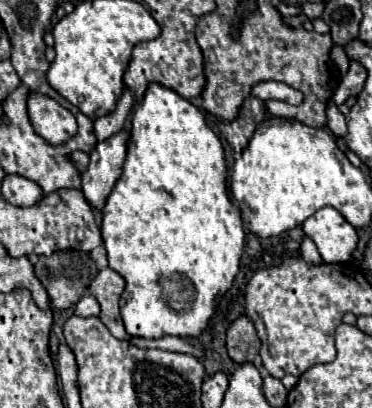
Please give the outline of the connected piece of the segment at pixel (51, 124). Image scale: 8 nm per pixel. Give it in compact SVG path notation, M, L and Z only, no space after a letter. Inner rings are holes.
M32 94L28 100L28 112L36 132L50 144L66 142L76 134L76 118L58 102L46 96Z

